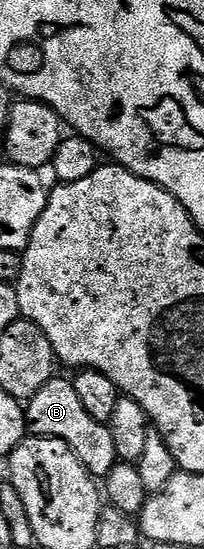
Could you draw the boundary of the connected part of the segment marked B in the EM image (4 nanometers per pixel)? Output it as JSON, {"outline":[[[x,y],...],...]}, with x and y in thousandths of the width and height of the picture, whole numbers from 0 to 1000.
{"outline":[[[294,685],[260,687],[255,694],[230,696],[230,699],[211,703],[162,725],[132,727],[127,776],[132,781],[152,785],[152,789],[181,798],[279,798],[284,801],[304,801],[382,831],[382,838],[402,847],[412,847],[417,852],[431,854],[431,862],[475,874],[505,874],[525,871],[534,860],[549,858],[569,847],[578,847],[578,836],[569,825],[559,823],[559,794],[539,794],[539,787],[529,785],[529,778],[515,774],[515,770],[461,765],[461,758],[441,758],[441,750],[422,750],[422,743],[402,736],[402,729],[382,729],[382,714],[373,709],[363,709],[363,705],[353,705],[353,698],[328,687],[319,690],[294,689]]]}

